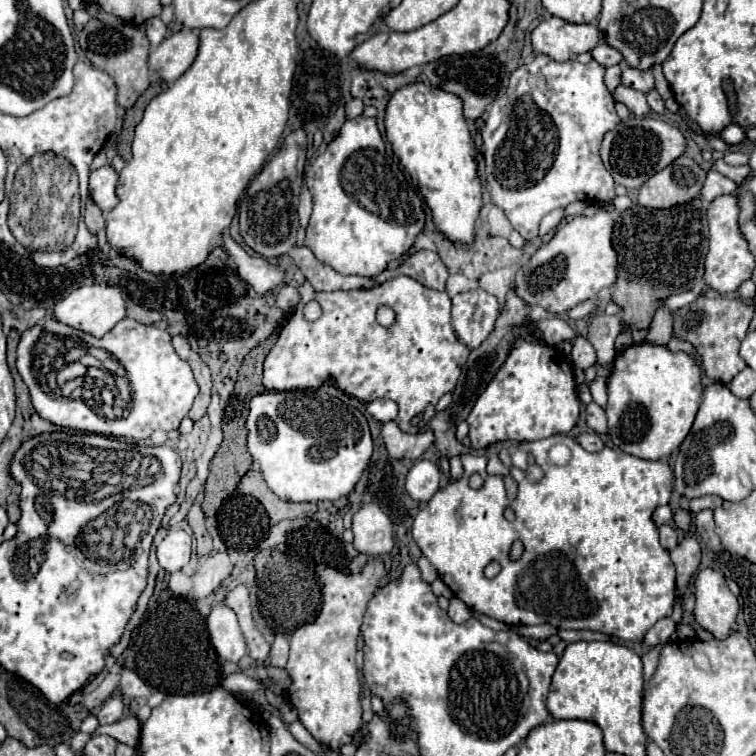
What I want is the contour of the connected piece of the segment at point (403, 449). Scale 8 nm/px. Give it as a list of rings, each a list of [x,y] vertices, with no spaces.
[[[387,421],[381,429],[381,437],[389,455],[395,459],[419,459],[435,439],[431,429],[425,429],[423,433],[405,433],[399,429],[397,421]]]

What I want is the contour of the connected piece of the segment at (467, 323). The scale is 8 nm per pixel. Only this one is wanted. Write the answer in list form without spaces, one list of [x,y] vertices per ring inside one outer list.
[[[473,289],[453,297],[451,325],[467,349],[477,349],[493,331],[499,303],[483,289]]]

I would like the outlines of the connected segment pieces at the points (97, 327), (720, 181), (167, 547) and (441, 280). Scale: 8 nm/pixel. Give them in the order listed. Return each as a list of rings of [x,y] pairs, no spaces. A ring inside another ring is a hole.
[[[89,285],[89,287],[75,289],[69,297],[59,301],[53,309],[53,317],[57,321],[61,321],[69,327],[75,327],[79,331],[85,331],[93,337],[103,337],[105,333],[109,333],[109,329],[113,329],[113,325],[117,325],[125,317],[125,305],[123,305],[121,291],[117,287]]]
[[[711,169],[707,173],[705,185],[703,185],[703,191],[701,191],[699,197],[707,204],[710,204],[715,197],[725,195],[725,193],[735,193],[735,191],[737,191],[737,183],[735,181],[731,181],[725,175],[721,175],[721,173]]]
[[[169,531],[167,537],[157,545],[157,559],[161,569],[175,573],[189,563],[191,555],[191,535],[185,531]]]
[[[415,251],[413,255],[409,255],[401,267],[393,269],[393,271],[383,271],[379,277],[375,277],[375,281],[385,283],[397,275],[407,275],[413,277],[415,281],[419,281],[421,285],[435,289],[435,291],[445,291],[445,283],[449,277],[449,271],[445,269],[445,263],[441,261],[441,257],[433,251]]]

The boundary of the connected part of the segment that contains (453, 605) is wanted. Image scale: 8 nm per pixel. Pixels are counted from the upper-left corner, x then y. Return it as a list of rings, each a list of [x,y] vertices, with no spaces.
[[[453,597],[453,599],[449,601],[447,613],[449,613],[449,619],[451,619],[453,623],[465,623],[465,621],[471,617],[471,611],[469,611],[469,609],[465,607],[465,603],[463,603],[461,599],[457,599],[457,597]]]

